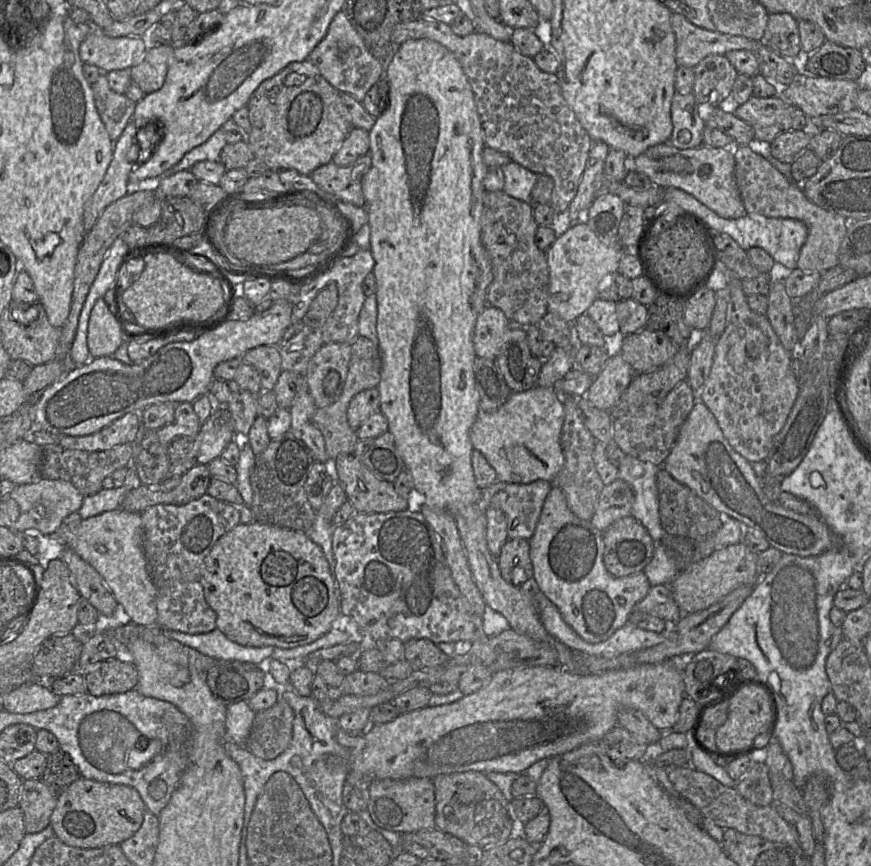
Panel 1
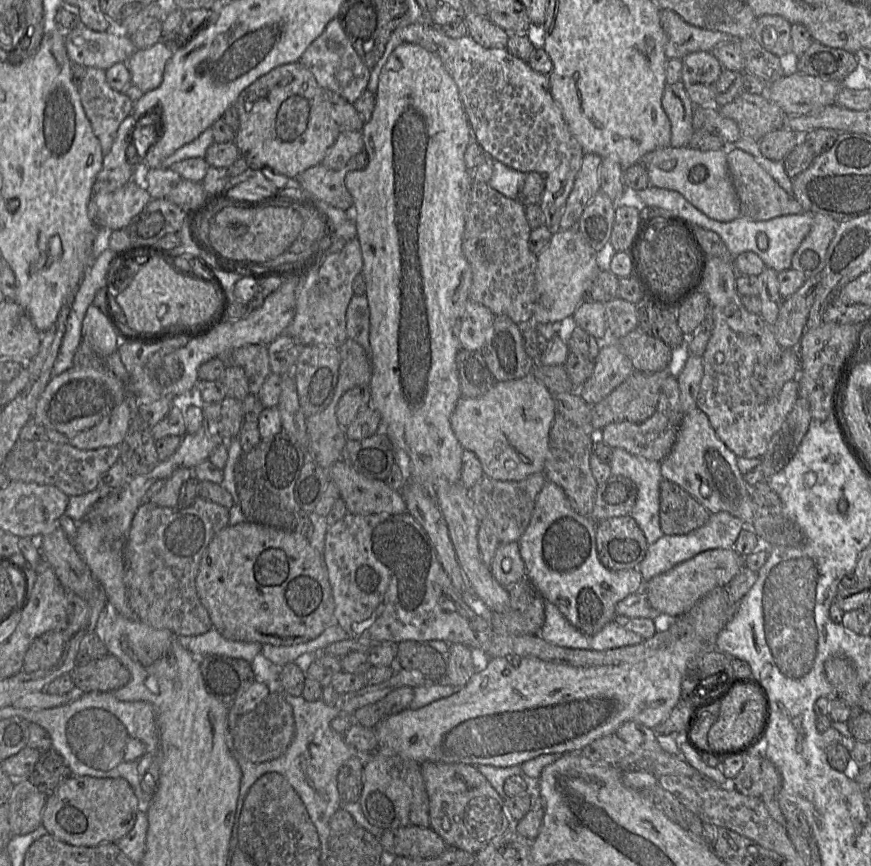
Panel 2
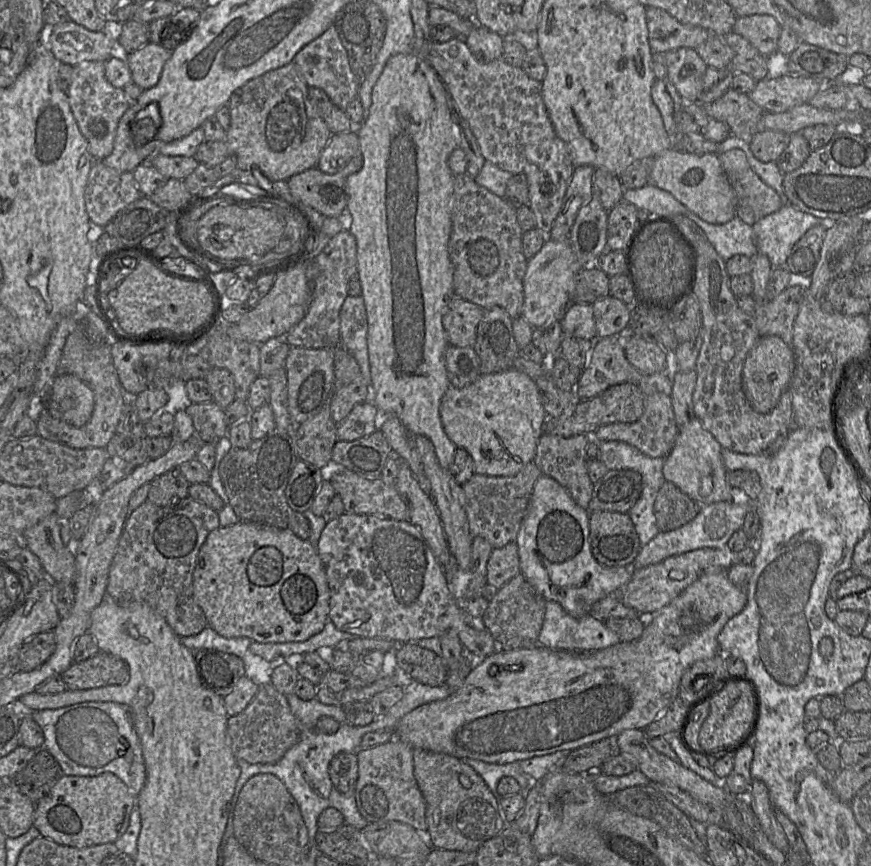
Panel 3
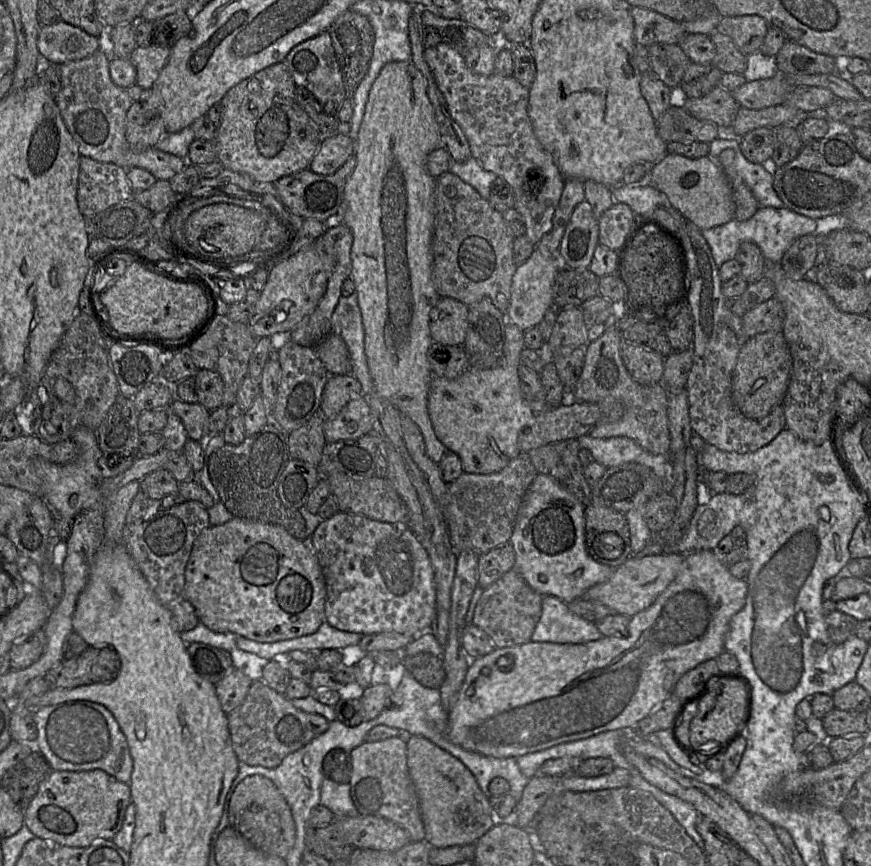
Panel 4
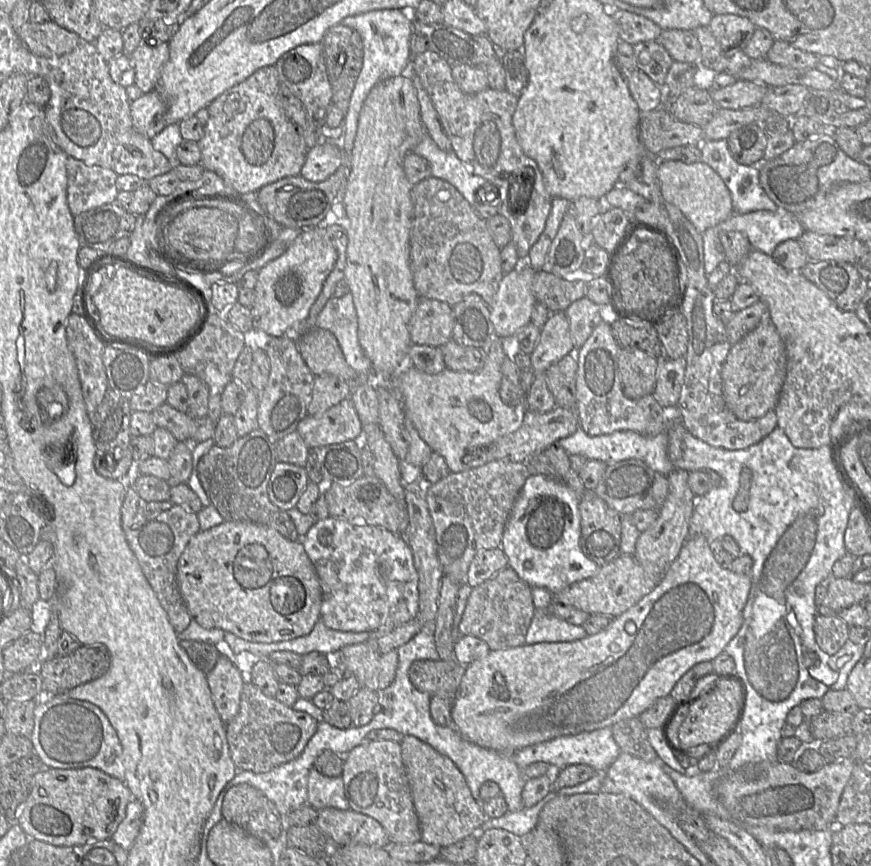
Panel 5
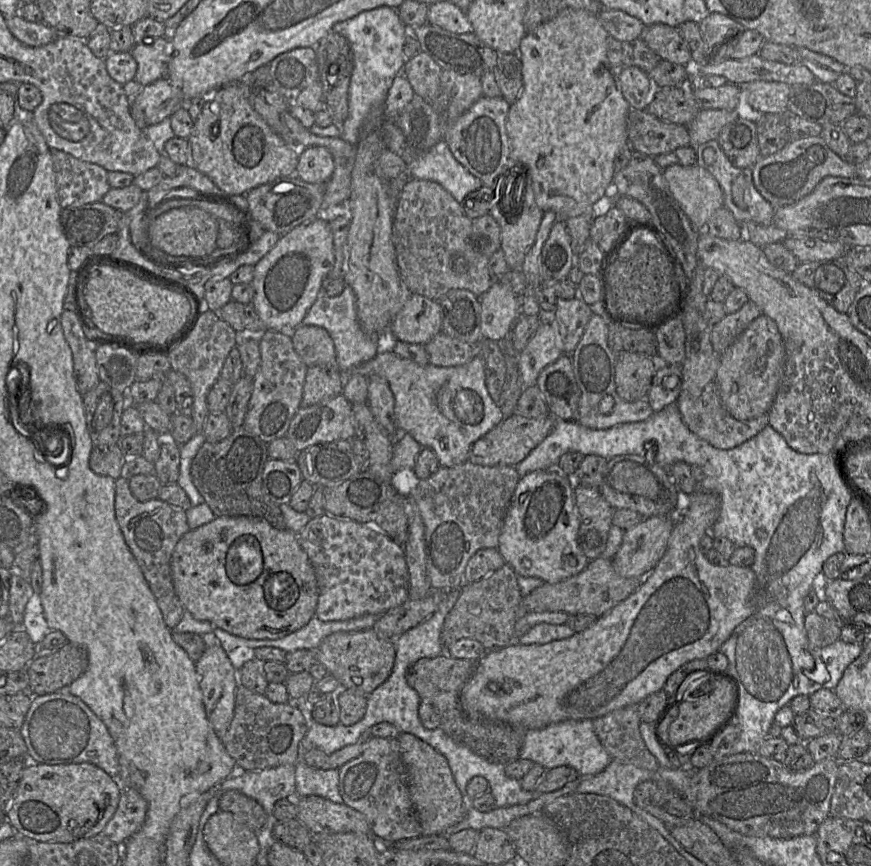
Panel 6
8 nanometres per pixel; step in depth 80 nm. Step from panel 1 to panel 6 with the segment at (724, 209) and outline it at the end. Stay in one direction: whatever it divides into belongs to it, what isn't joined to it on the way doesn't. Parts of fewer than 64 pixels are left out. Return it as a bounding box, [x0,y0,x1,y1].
[663,164,724,232]

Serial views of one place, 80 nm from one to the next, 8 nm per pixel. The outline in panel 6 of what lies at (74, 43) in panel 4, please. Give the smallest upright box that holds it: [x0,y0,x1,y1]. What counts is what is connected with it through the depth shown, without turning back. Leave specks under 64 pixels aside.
[5,13,60,47]

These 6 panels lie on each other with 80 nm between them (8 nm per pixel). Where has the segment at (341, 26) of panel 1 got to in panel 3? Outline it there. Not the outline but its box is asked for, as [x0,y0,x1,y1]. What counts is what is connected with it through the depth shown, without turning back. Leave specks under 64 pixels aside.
[291,25,360,110]

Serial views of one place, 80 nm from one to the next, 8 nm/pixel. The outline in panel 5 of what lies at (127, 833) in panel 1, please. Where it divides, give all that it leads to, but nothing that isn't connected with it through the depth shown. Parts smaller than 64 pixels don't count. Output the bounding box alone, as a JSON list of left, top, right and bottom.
[17,767,131,846]

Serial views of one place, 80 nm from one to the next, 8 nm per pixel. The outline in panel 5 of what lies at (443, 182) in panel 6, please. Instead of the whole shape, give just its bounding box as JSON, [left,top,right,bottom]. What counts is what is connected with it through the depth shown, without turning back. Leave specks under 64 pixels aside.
[413,136,488,203]

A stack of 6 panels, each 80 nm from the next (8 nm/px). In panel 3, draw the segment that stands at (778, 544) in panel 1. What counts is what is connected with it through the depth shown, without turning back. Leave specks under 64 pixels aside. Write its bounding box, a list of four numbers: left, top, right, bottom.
[664,417,732,505]

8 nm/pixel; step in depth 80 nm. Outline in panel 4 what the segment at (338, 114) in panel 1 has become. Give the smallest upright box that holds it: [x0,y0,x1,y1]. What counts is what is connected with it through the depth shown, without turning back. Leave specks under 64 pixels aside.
[214,63,322,183]

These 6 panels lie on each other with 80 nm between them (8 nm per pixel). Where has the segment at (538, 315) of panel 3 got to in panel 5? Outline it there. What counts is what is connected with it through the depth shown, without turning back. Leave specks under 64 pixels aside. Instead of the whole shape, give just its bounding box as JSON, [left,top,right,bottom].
[490,261,537,338]

